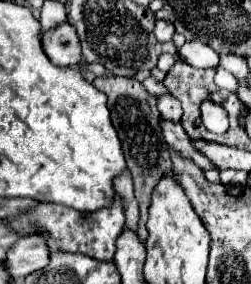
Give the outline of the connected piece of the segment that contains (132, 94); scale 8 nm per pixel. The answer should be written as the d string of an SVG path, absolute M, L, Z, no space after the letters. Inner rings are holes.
M104 75L94 79L96 89L106 93L108 97L108 109L112 115L112 125L118 133L118 139L122 143L124 159L128 169L132 171L134 179L134 195L140 203L140 221L138 221L138 237L146 241L146 219L148 219L148 207L150 207L150 195L152 189L158 185L162 177L166 177L168 171L172 171L172 159L168 151L168 143L164 141L162 127L160 127L160 113L156 107L156 97L150 95L144 85L138 79L132 77L116 77L116 75Z

